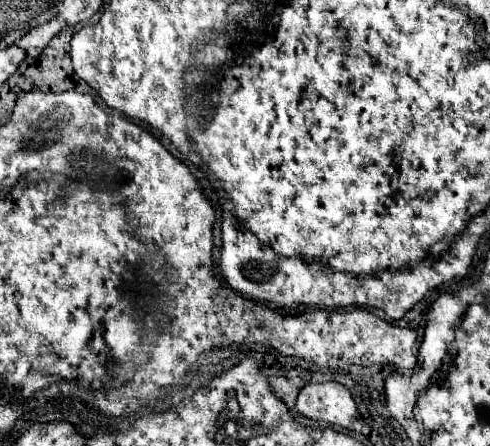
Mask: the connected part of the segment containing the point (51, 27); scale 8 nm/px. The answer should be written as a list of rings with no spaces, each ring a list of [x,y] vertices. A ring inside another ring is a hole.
[[[57,17],[57,19],[53,19],[53,21],[45,23],[45,25],[41,25],[41,27],[35,27],[35,29],[29,31],[27,35],[23,35],[23,39],[17,41],[17,45],[23,47],[23,49],[27,51],[27,55],[37,57],[37,55],[47,47],[47,43],[49,43],[61,29],[65,29],[65,27],[67,27],[67,23]]]

